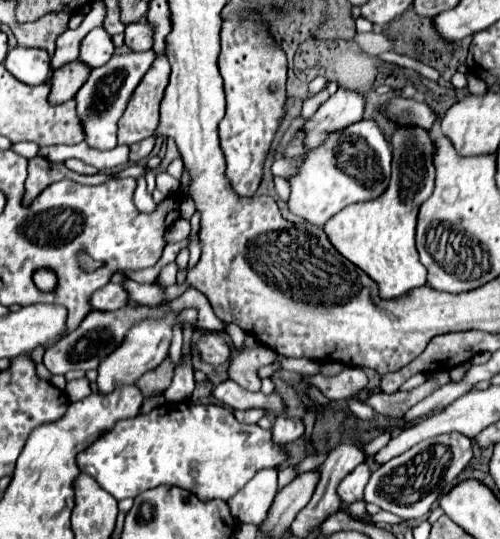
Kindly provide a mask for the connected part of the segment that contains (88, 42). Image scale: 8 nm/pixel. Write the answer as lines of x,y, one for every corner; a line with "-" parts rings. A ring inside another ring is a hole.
93,28
83,40
79,48
79,62
87,64
89,68
103,66
113,56
113,42
111,36
103,28

